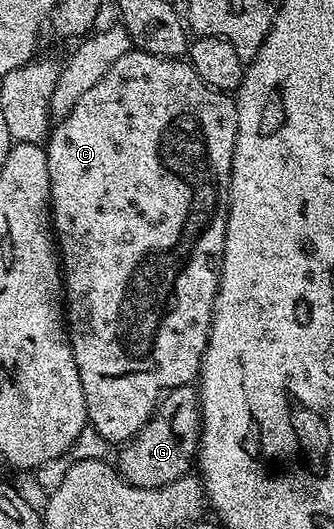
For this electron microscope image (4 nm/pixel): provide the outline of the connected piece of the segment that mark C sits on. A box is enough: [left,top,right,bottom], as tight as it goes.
[44,48,236,443]

